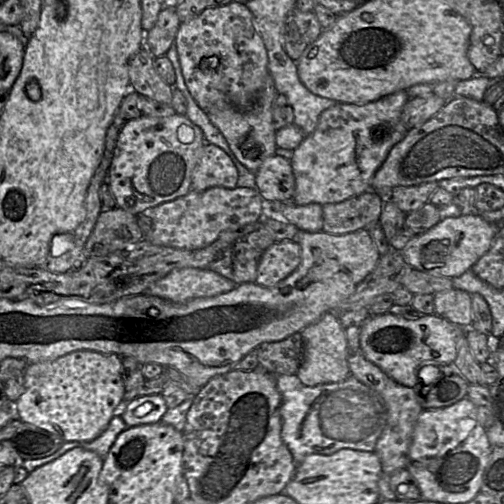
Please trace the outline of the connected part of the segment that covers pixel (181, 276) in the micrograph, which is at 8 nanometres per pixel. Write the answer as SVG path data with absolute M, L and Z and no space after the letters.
M182 268L171 271L151 284L144 294L184 303L195 298L227 293L236 286L232 280L211 270Z

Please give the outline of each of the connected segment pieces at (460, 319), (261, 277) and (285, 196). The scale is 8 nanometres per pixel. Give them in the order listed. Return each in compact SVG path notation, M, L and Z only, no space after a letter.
M452 288L434 295L435 314L462 328L472 324L472 297L466 291Z
M296 241L274 242L261 256L255 282L263 287L275 286L297 269L301 254L301 247Z
M277 154L267 157L255 172L255 182L265 202L292 201L295 177L290 160Z

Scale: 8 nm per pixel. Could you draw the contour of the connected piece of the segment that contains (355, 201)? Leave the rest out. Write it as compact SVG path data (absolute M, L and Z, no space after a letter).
M370 190L339 203L323 205L322 231L343 235L361 229L380 220L384 201L381 196Z

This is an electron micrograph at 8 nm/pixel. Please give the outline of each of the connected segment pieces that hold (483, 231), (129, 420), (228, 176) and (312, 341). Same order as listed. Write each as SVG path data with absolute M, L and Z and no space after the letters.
M465 214L446 218L428 231L415 235L401 252L406 263L416 270L450 279L463 275L491 248L501 224L492 224L479 215Z
M162 394L147 395L128 402L122 420L130 427L158 424L168 410Z
M205 143L202 156L193 170L191 189L204 191L212 187L234 189L239 179L238 170L220 147Z
M335 312L324 314L318 321L301 332L303 361L296 374L308 387L344 381L351 373L348 365L348 343L339 318Z

